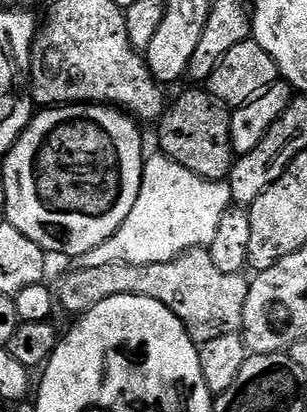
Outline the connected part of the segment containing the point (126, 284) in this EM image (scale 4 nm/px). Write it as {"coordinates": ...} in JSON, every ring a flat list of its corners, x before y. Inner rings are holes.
{"coordinates":[[202,248,188,250,175,260,167,260,163,264,123,264,122,262,116,262,115,264,103,264,99,268,87,268,86,270,74,268,62,280,61,287,56,287,55,298,60,309,62,306,67,313,73,314,72,316,85,314,91,308,95,308,95,304,103,304,103,300,108,298,143,296,151,300,159,300,159,304,171,308,171,312,175,312,175,316,179,316,183,328,187,328,187,332,193,337,194,342,200,344,215,340,219,336,236,334,240,331,241,321,243,320,243,304,247,304,247,296,249,295,250,279,245,277,244,273,228,274,227,272,219,272,219,268,211,260,208,249]]}

